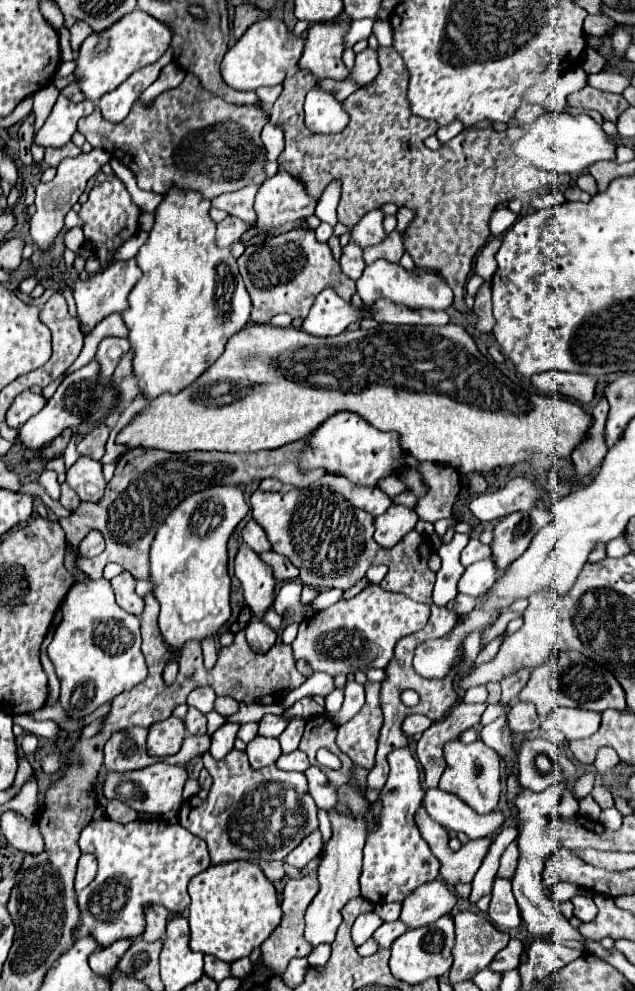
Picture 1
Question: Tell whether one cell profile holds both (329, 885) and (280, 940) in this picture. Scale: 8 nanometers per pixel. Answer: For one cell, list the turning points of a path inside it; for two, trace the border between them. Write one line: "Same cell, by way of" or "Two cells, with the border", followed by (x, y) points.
Two cells, with the border (313, 947), (304, 938), (303, 933), (305, 930), (306, 910), (310, 902), (316, 897), (319, 888), (315, 872)

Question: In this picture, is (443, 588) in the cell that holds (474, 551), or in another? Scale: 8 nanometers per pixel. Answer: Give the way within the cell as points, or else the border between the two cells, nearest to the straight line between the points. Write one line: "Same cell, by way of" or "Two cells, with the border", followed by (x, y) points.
Two cells, with the border (465, 567), (462, 566), (462, 563), (460, 562), (460, 556), (462, 550), (466, 547), (466, 544), (468, 544), (469, 538)

